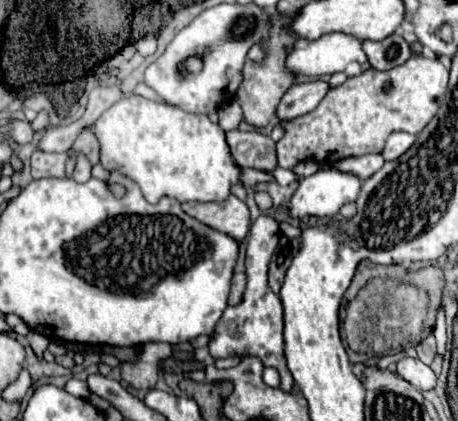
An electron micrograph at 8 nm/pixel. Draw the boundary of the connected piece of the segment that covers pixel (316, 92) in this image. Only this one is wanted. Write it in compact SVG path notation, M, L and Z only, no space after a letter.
M323 80L295 84L281 98L281 104L277 108L277 118L291 120L291 118L297 118L297 116L311 112L325 98L329 88L331 88L329 82L323 82Z

